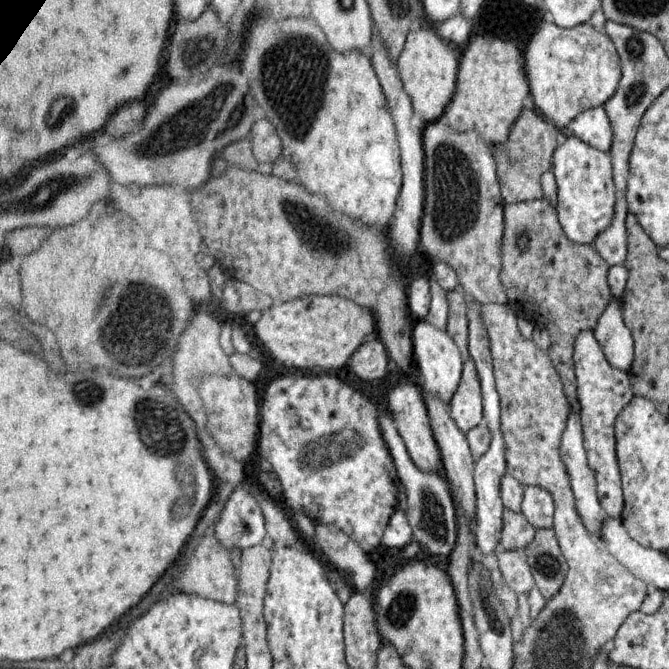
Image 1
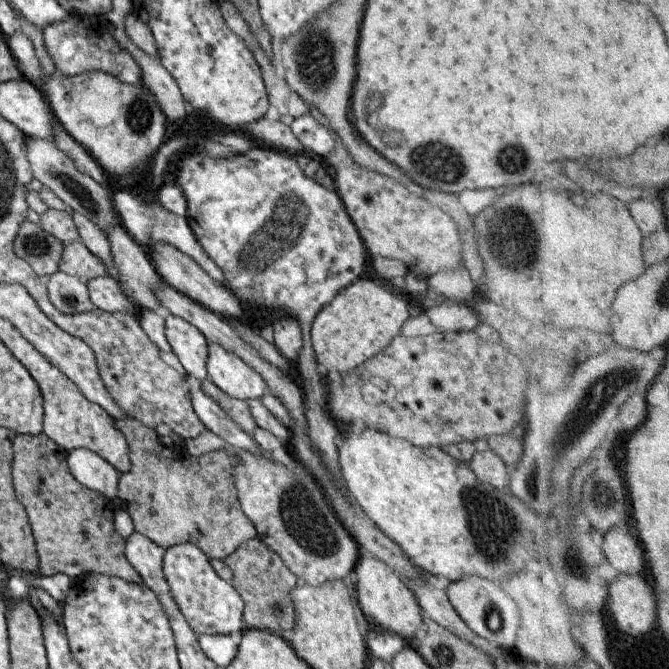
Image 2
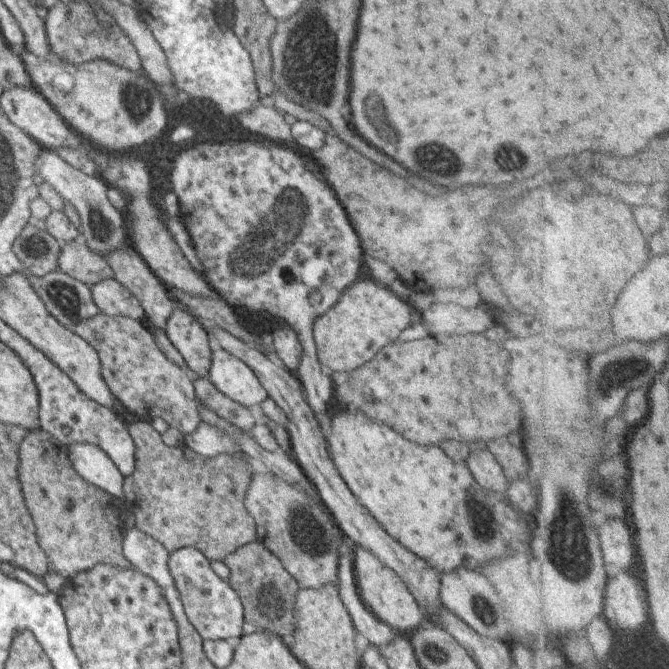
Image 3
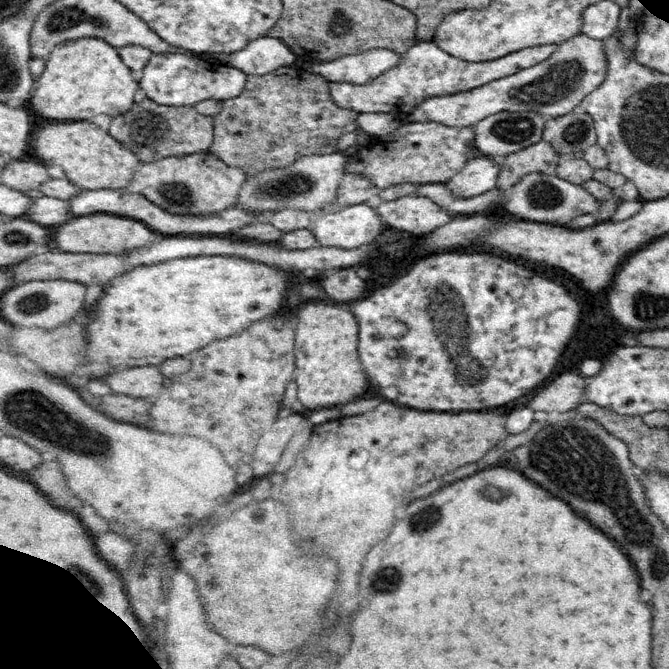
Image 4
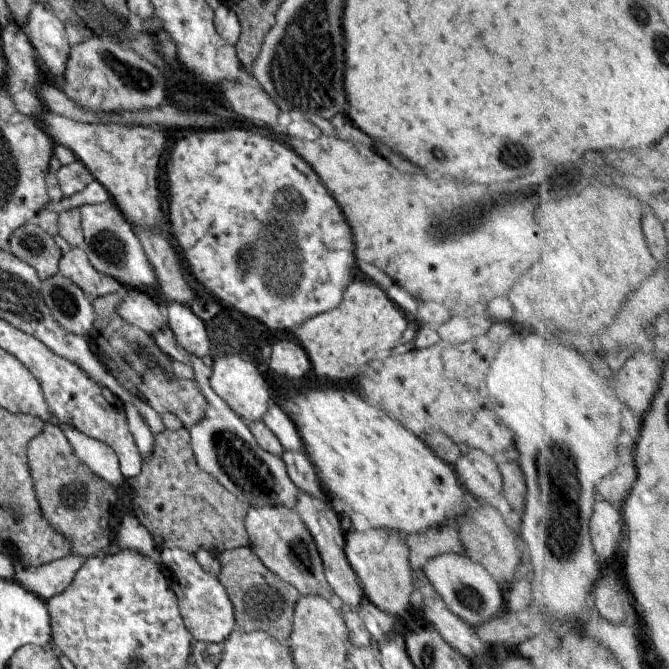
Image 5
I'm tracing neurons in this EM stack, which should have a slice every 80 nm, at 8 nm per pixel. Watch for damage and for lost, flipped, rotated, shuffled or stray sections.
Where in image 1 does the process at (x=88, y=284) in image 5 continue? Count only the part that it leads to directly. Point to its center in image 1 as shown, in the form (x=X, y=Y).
(x=517, y=533)

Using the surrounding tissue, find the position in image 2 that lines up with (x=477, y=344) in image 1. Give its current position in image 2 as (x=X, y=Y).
(x=207, y=399)

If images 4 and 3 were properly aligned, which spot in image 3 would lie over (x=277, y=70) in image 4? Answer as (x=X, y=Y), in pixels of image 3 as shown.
(x=146, y=529)

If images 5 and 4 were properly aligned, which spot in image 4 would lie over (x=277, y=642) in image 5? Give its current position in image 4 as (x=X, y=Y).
(x=110, y=116)

